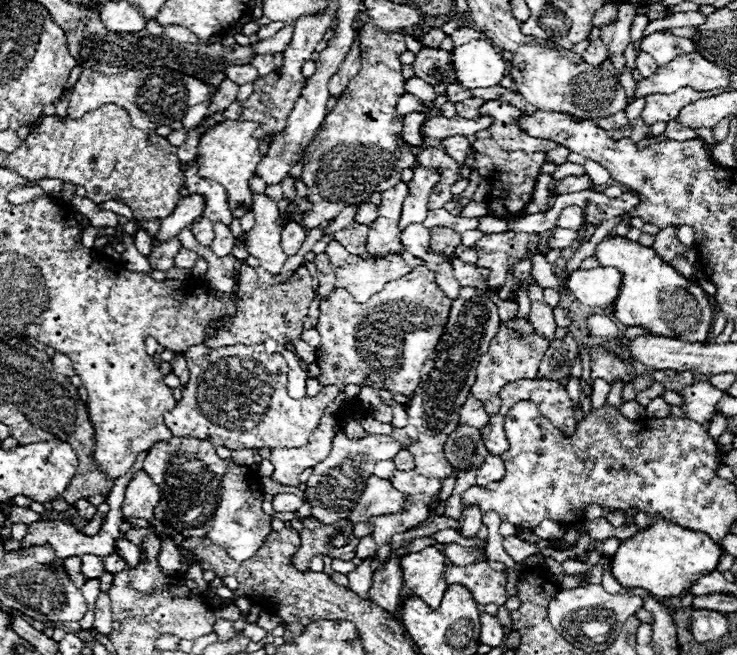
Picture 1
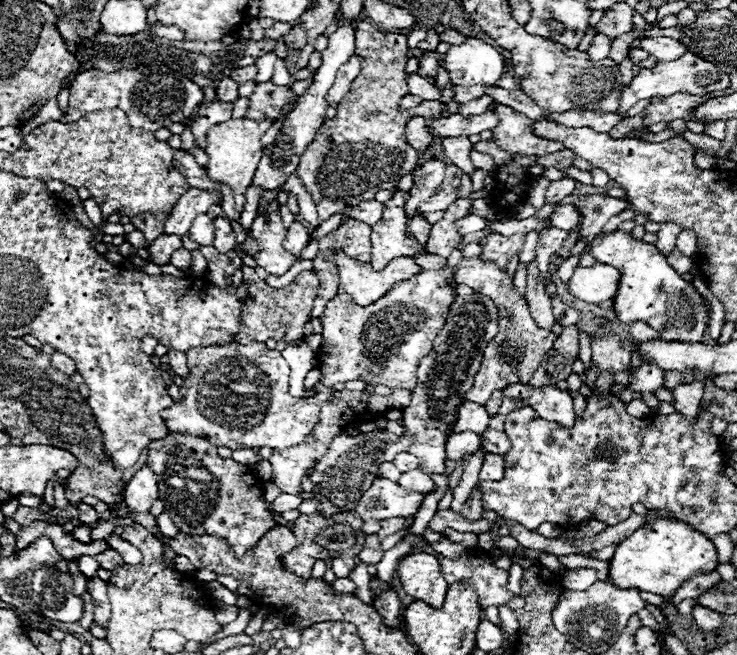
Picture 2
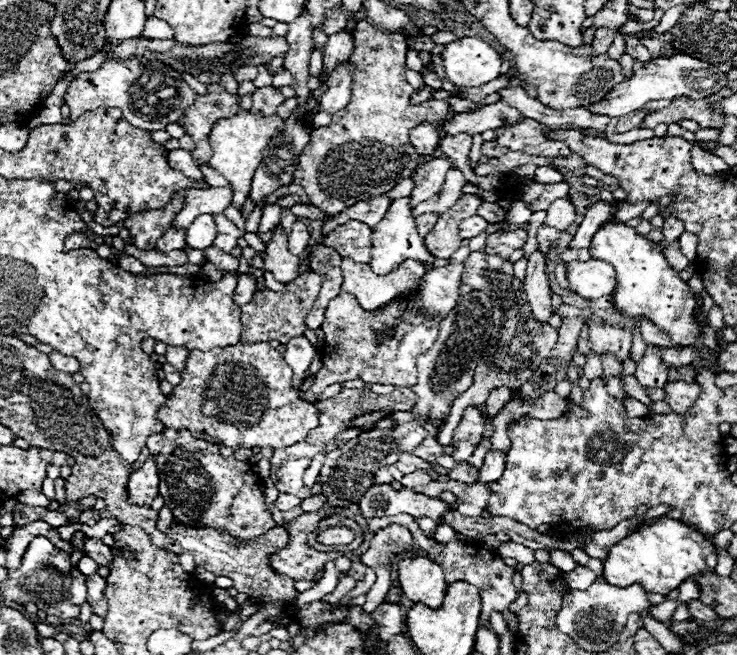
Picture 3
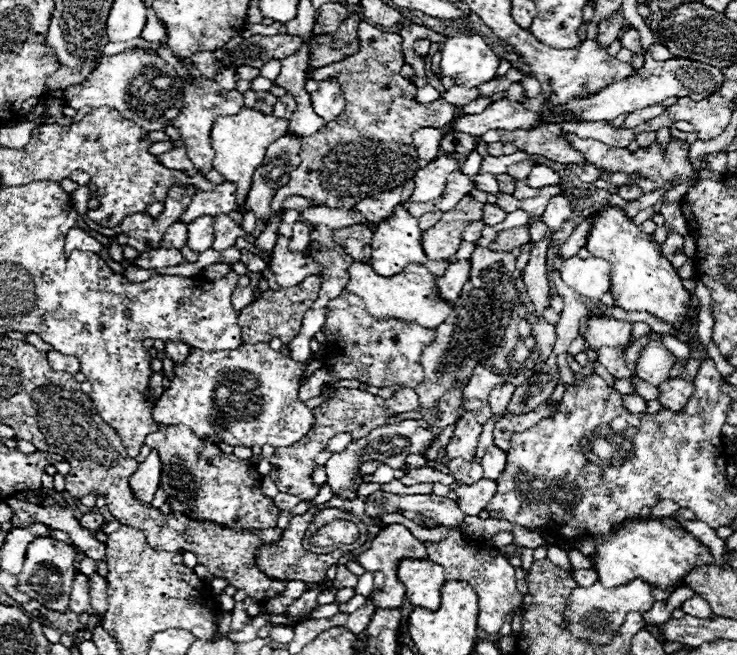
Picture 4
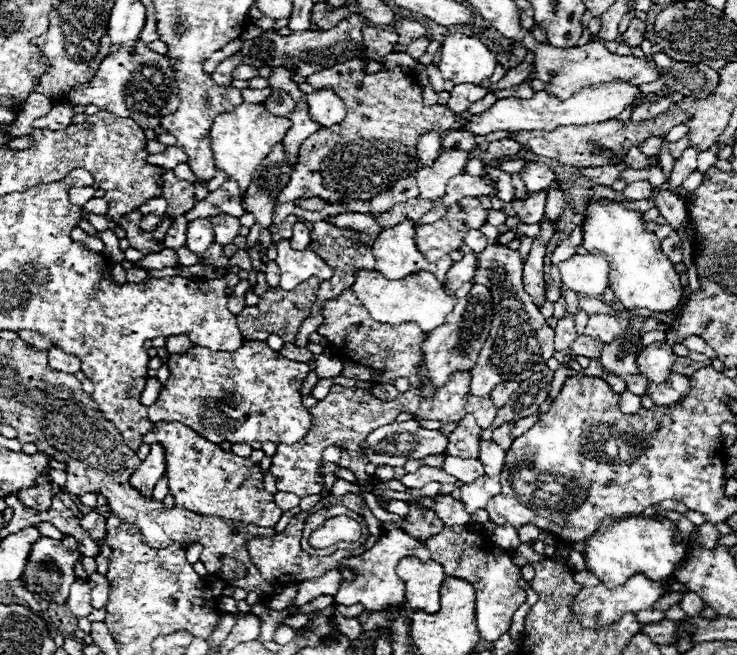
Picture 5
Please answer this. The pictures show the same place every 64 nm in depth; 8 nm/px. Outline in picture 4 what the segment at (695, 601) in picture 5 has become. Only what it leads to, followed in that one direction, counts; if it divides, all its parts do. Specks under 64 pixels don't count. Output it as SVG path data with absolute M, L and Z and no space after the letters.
M694 596L694 598L686 600L686 602L682 604L682 610L684 610L686 614L694 616L694 618L714 618L708 602L704 602L700 596Z

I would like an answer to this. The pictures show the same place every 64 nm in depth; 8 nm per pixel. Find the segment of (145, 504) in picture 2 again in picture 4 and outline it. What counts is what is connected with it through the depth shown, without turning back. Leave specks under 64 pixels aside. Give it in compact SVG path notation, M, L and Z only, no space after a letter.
M152 450L130 478L134 498L138 498L140 502L152 502L160 484L160 474L160 456L156 450Z

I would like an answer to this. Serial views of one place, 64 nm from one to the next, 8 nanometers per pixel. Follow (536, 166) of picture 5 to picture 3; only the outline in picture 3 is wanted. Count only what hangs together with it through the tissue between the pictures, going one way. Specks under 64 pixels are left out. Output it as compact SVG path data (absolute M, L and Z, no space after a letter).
M540 166L536 170L534 182L544 182L544 184L553 184L563 181L563 176L552 166Z

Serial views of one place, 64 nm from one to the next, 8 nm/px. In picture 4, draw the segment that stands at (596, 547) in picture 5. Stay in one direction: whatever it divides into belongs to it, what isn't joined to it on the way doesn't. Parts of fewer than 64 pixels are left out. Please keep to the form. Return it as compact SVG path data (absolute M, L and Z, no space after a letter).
M674 518L660 520L638 520L626 522L616 528L610 536L598 536L596 554L592 556L594 568L600 582L606 588L628 584L630 580L644 580L652 588L666 590L670 586L682 584L684 574L690 574L696 566L712 564L714 558L710 550L698 542L690 532L686 532Z

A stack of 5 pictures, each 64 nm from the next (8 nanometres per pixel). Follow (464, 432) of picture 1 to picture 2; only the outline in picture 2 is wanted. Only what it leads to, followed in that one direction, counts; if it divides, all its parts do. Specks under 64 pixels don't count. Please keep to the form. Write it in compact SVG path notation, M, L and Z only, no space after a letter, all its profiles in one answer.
M466 430L464 434L450 434L446 442L446 454L450 460L460 462L460 460L470 460L472 454L482 450L482 440L478 434L472 434Z

